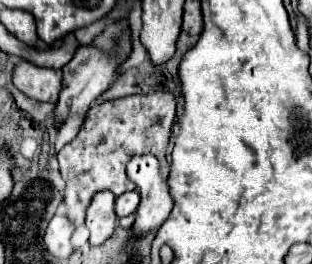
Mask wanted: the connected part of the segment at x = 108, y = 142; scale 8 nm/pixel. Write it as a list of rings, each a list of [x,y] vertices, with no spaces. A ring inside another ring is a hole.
[[[157,90],[147,94],[131,94],[117,100],[105,100],[87,112],[83,128],[75,140],[59,150],[59,170],[67,182],[63,202],[67,216],[75,222],[75,226],[85,222],[85,208],[91,204],[91,196],[95,196],[95,192],[109,190],[119,196],[127,190],[133,190],[133,184],[125,174],[125,166],[133,156],[153,154],[165,162],[171,126],[175,122],[175,108],[175,94]]]

